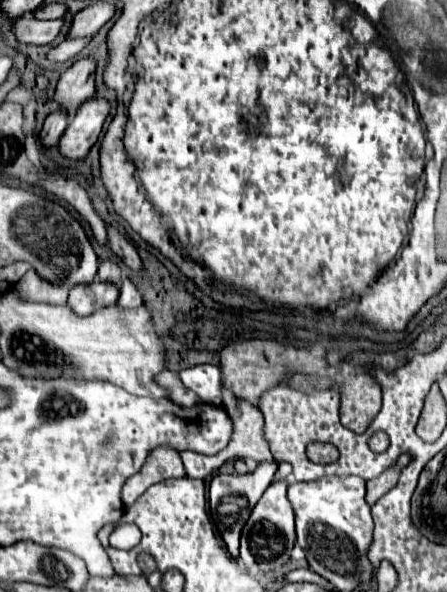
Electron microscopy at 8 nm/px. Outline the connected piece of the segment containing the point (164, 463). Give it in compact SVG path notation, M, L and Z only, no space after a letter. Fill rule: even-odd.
M158 446L149 454L145 466L125 482L123 502L131 506L149 486L170 478L181 478L186 475L179 452L169 446Z

